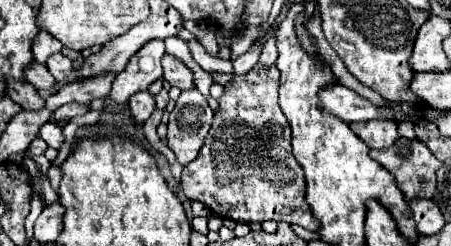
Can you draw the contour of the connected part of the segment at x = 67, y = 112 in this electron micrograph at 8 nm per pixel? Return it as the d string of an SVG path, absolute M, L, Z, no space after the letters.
M70 102L70 104L64 104L64 106L60 106L52 116L54 116L54 120L58 118L74 118L74 116L82 116L82 114L86 114L86 112L90 112L90 104L78 104L78 102Z

